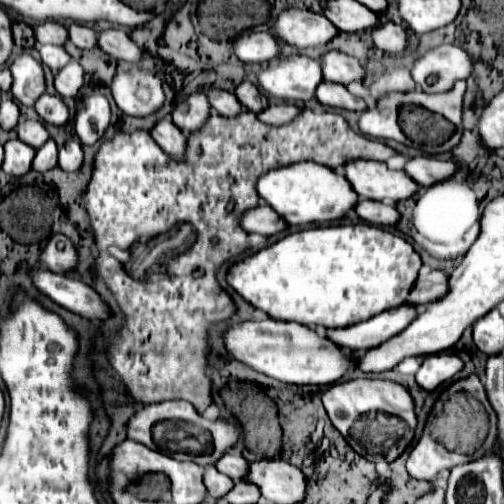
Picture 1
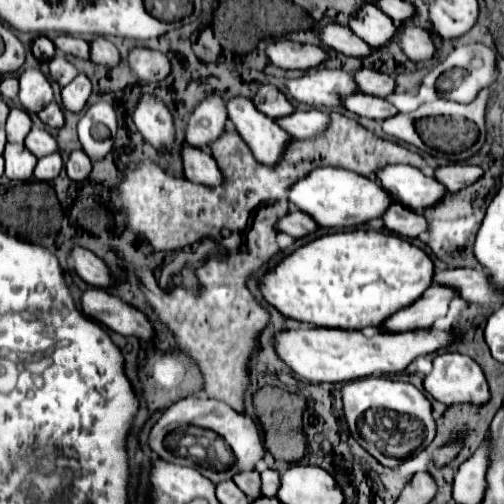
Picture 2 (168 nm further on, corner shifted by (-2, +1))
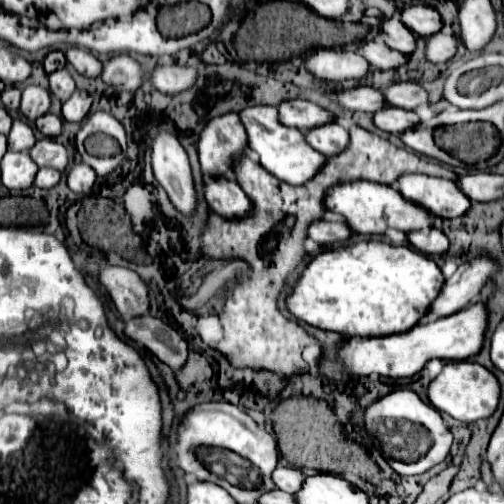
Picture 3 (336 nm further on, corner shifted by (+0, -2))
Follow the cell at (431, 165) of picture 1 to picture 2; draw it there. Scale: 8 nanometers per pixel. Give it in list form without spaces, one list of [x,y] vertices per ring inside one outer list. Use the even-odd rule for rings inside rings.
[[[450,164],[450,166],[440,166],[436,168],[434,176],[448,188],[448,192],[460,192],[462,188],[474,184],[484,174],[480,166],[470,166],[470,164]]]

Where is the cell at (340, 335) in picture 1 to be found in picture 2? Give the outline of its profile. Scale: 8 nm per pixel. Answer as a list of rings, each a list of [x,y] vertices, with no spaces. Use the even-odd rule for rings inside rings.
[[[432,284],[420,300],[412,306],[402,308],[394,316],[384,322],[384,330],[388,332],[406,332],[418,328],[430,328],[438,318],[446,316],[450,302],[456,298],[452,288],[444,288],[444,284]]]

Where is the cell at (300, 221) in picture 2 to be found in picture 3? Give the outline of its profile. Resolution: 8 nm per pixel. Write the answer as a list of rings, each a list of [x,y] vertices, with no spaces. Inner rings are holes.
[[[326,211],[322,219],[310,223],[310,227],[308,227],[306,233],[316,243],[330,245],[334,241],[346,239],[350,235],[350,229],[346,227],[346,222],[341,215]]]

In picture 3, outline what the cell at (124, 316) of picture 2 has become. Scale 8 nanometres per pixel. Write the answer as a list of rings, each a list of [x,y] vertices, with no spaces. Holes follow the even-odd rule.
[[[140,315],[128,319],[124,323],[124,335],[152,351],[162,363],[166,363],[174,371],[178,371],[178,367],[182,367],[182,363],[186,361],[186,341],[174,327],[170,327],[158,317]]]

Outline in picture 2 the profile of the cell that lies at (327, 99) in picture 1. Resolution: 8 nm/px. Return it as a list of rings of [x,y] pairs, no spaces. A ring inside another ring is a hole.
[[[358,92],[358,94],[352,94],[352,96],[346,96],[344,98],[344,106],[358,114],[358,116],[364,116],[364,118],[372,118],[372,120],[386,120],[390,118],[392,114],[396,116],[398,110],[384,98],[376,98],[376,96],[370,96],[370,94],[364,94],[364,92]]]

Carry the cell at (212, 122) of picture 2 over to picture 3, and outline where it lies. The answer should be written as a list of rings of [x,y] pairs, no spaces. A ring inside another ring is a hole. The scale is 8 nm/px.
[[[236,113],[214,117],[206,123],[198,139],[198,159],[206,177],[222,175],[222,165],[230,165],[246,147],[246,131]]]

